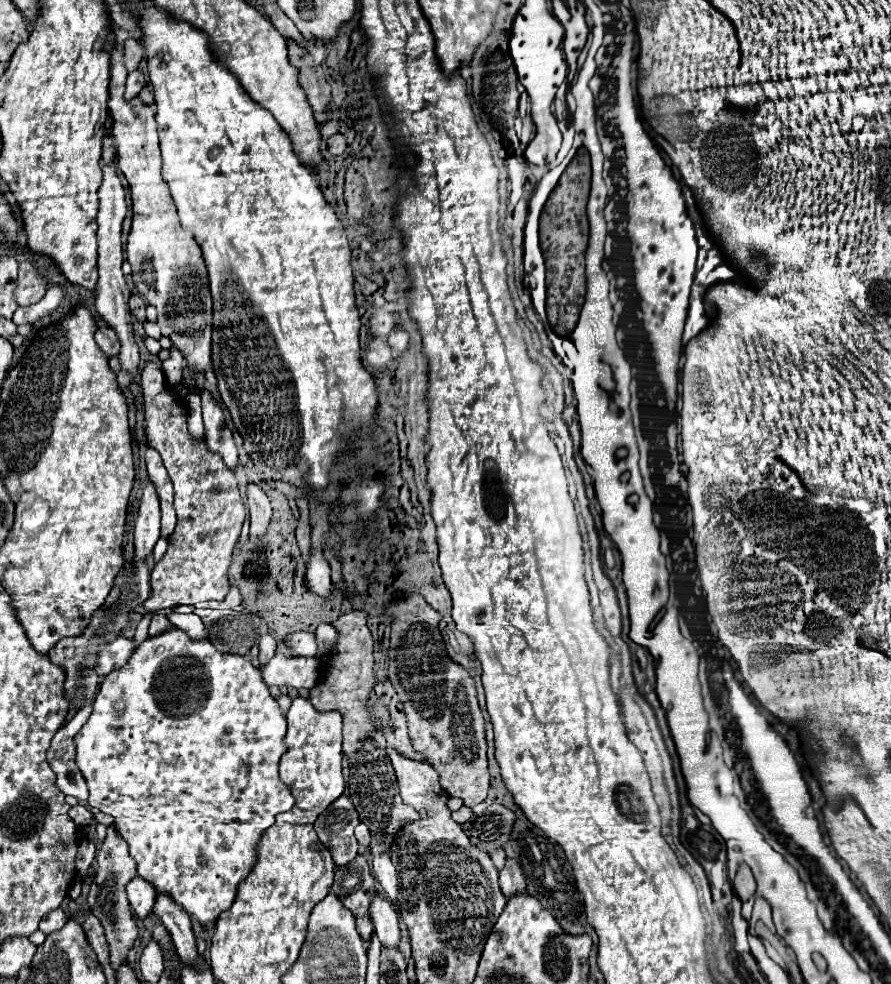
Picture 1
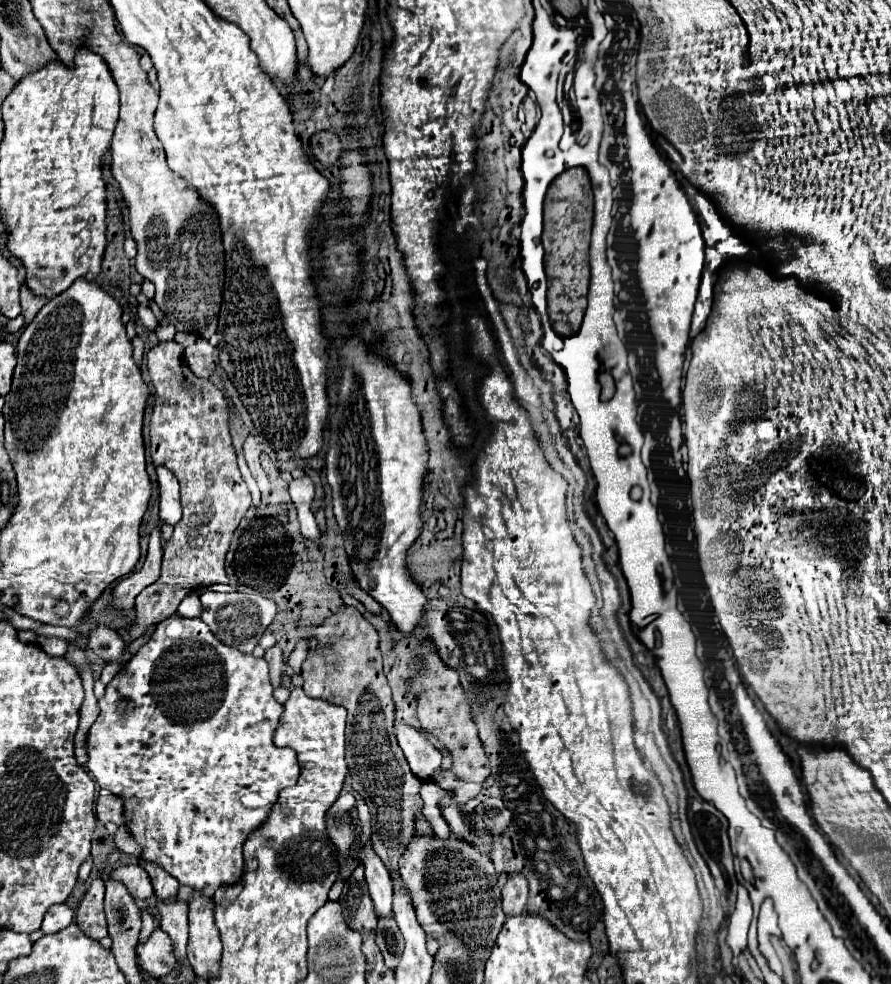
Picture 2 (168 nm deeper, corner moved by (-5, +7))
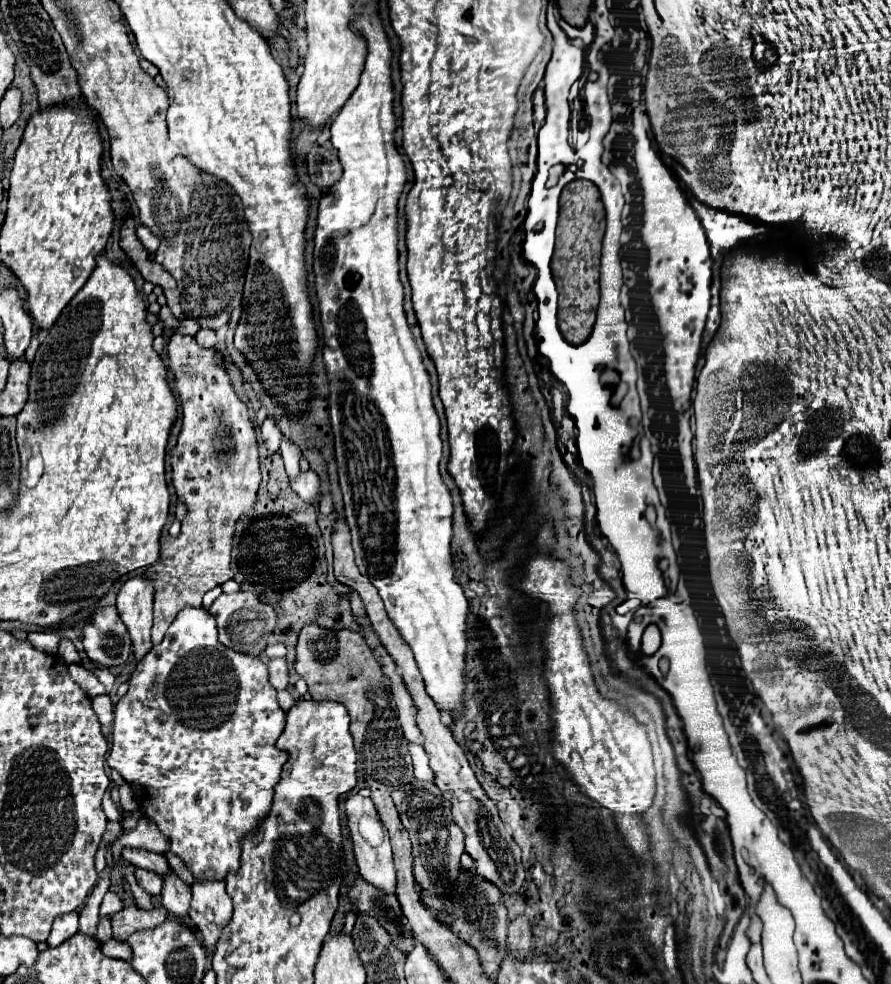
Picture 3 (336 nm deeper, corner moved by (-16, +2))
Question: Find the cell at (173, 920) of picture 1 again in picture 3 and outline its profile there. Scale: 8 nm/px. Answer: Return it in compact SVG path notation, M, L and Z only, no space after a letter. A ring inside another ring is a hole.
M126 847L122 851L122 857L126 861L130 861L132 865L142 867L142 869L150 869L150 871L162 875L162 877L172 873L166 857L160 855L160 853L152 853L152 851L146 851L146 849L130 849L130 847Z

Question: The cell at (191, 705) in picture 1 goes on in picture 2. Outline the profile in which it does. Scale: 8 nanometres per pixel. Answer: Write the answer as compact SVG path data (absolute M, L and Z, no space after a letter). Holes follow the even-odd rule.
M169 616L169 620L163 620L157 624L153 636L147 644L139 648L135 656L127 662L127 666L113 676L113 680L107 684L105 696L99 700L99 716L89 728L87 734L87 764L85 768L93 776L93 780L99 784L99 788L109 790L111 794L123 798L123 814L125 814L125 826L135 838L135 842L141 846L141 860L159 864L165 872L169 872L173 878L179 880L179 884L191 886L195 892L203 894L205 898L213 898L215 890L221 886L231 886L243 876L243 844L251 832L255 832L269 816L273 804L277 802L277 796L283 788L289 788L297 784L299 778L299 764L297 756L291 748L277 748L273 744L273 732L277 730L283 704L279 704L273 696L273 686L269 682L267 664L263 658L255 658L253 654L243 654L231 646L221 644L209 628L205 628L205 622L201 618L183 618L183 616ZM119 700L131 700L133 712L127 716L117 714L117 702Z

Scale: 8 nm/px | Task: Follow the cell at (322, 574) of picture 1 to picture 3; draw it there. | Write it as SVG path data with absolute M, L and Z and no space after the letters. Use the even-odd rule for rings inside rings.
M314 471L300 473L298 477L290 479L290 487L304 499L304 501L314 501L320 495L320 479Z

